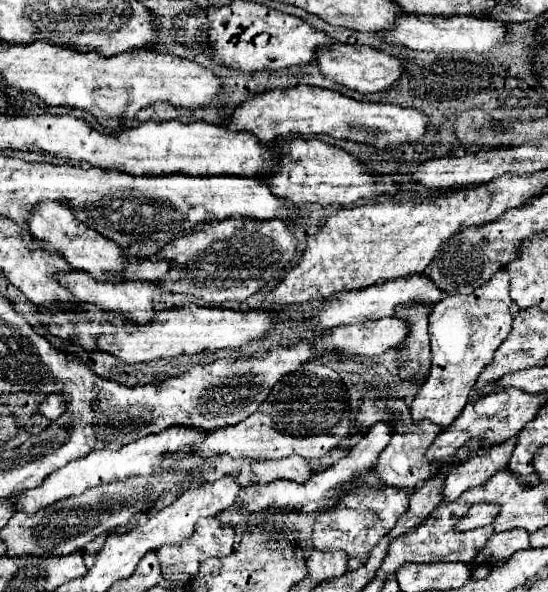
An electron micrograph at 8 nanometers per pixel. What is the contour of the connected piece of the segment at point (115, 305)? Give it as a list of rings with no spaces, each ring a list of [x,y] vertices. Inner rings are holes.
[[[71,272],[61,276],[61,284],[67,286],[75,300],[79,302],[89,302],[95,304],[99,310],[103,312],[113,312],[123,316],[129,324],[133,326],[141,326],[141,324],[149,324],[155,318],[155,308],[153,308],[153,300],[145,296],[145,284],[141,282],[121,282],[121,284],[111,284],[111,282],[97,282],[95,278],[91,278],[85,272]]]

